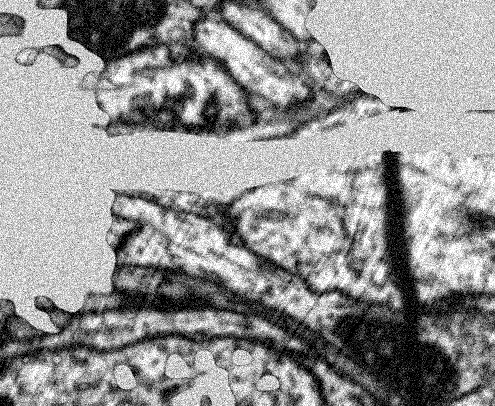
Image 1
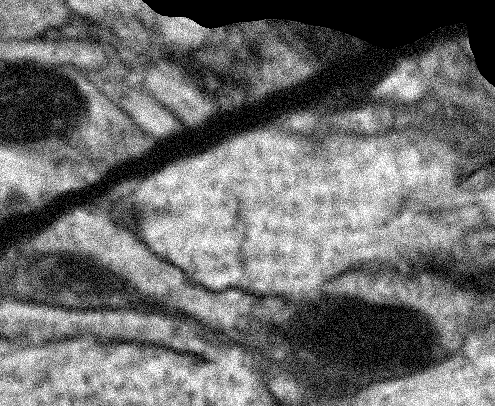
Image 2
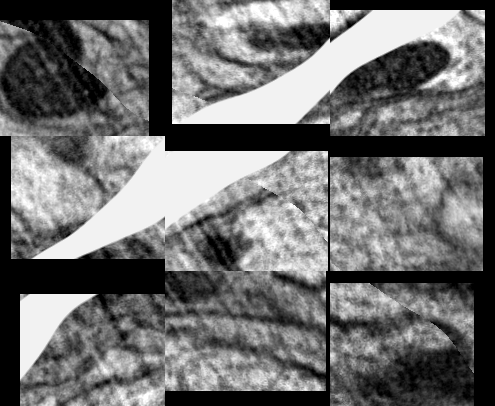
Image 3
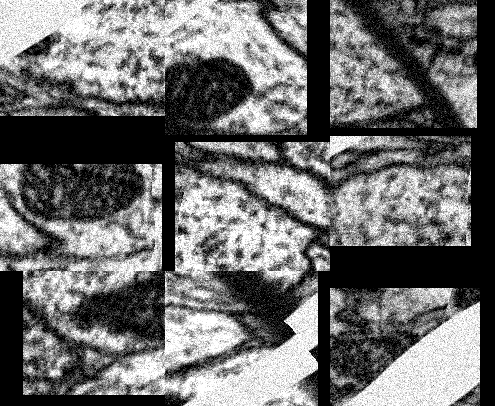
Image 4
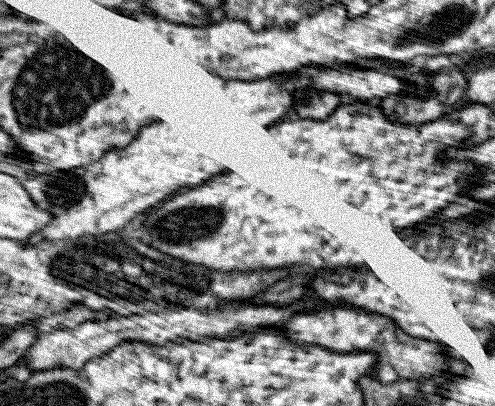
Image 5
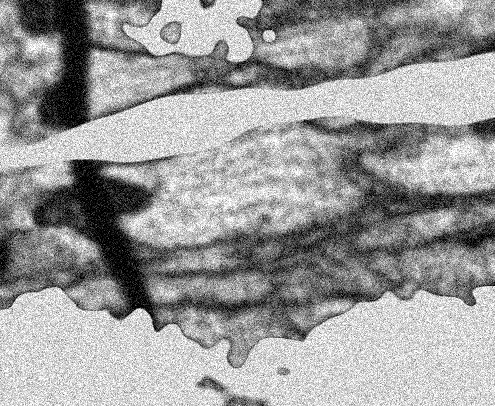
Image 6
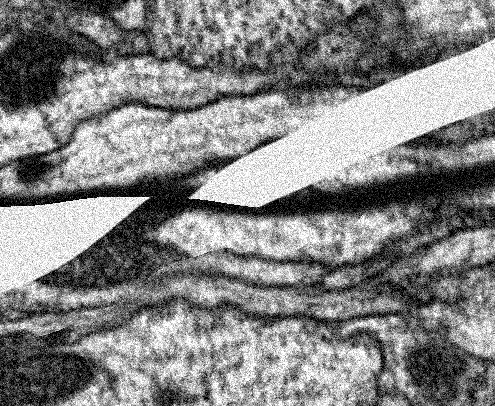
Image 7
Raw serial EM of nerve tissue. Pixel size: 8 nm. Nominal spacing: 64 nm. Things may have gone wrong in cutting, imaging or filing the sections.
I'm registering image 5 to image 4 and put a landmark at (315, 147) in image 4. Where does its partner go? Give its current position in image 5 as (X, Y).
(326, 280)

